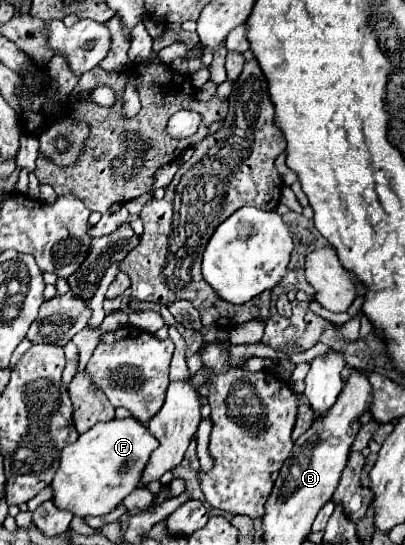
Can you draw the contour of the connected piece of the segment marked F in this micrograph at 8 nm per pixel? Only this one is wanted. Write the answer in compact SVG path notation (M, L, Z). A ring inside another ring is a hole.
M112 419L96 423L74 443L60 451L60 467L52 479L52 501L58 509L72 511L76 517L106 515L114 511L126 495L140 485L140 475L158 441L136 419Z

